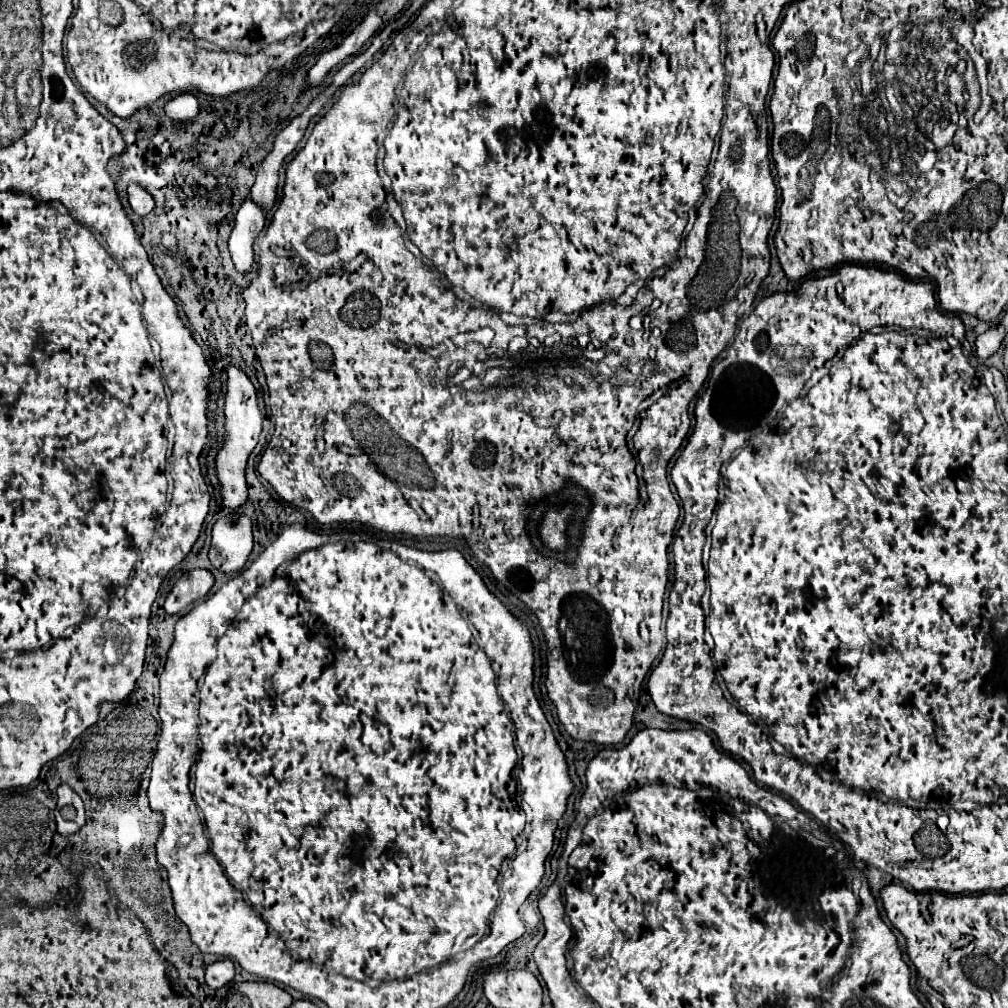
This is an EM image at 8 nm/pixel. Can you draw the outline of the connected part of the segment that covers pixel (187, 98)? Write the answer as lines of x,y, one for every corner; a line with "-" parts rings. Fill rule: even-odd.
183,92
179,96
175,96
173,100
169,100
165,104
165,114
175,120
175,122
181,122
181,120
191,120
195,118
199,112
199,102
193,94
189,92

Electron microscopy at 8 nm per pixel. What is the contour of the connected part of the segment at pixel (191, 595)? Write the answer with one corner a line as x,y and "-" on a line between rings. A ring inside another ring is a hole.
191,570
187,574
183,574
173,590
169,592
163,608
167,614
177,614
183,608
187,608
189,604
193,604
195,600
201,600
215,584
215,578
209,570

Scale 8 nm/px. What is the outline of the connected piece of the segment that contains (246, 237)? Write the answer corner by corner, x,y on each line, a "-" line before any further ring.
243,198
235,216
235,228
229,238
229,250
233,264
239,272
247,272
253,264
253,240
265,226
265,212
253,198

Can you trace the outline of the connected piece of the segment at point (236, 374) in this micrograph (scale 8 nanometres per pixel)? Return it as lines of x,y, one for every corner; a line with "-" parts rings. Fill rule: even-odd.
229,364
225,368
225,372
227,372
227,394
225,394
225,406
223,406
225,436
223,436
223,444
221,444
221,448
217,452
217,458
215,458
215,470
217,470
217,480
219,480
219,486
221,486
223,506
229,508
231,512
237,512
247,502
245,466
247,466
249,454
255,450
255,446
259,442
263,414
257,406
255,386
247,378
247,374
233,364

